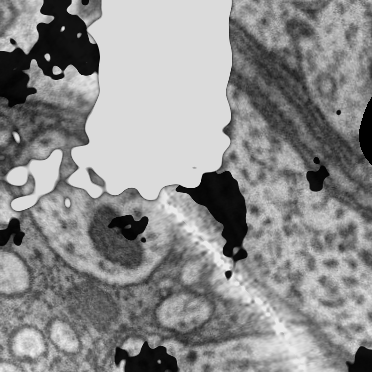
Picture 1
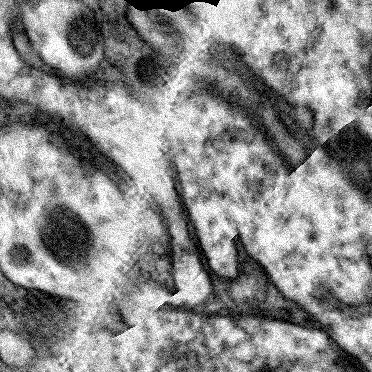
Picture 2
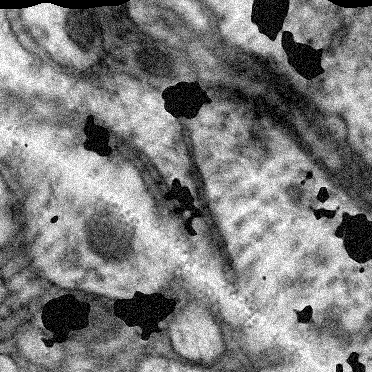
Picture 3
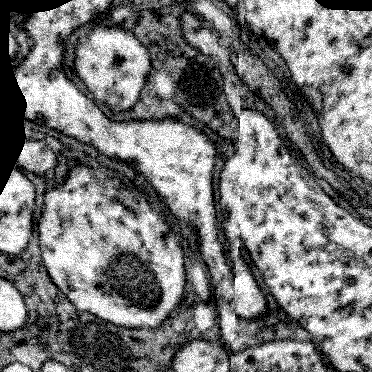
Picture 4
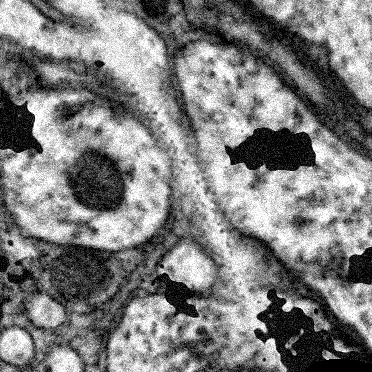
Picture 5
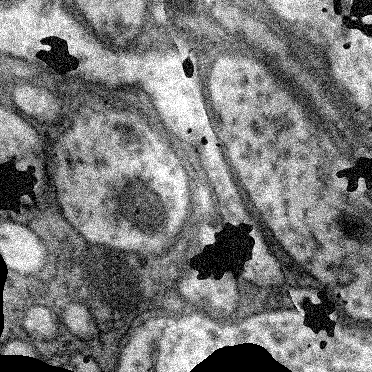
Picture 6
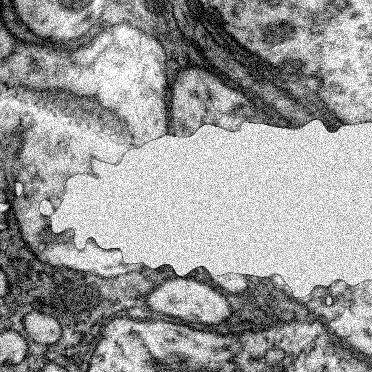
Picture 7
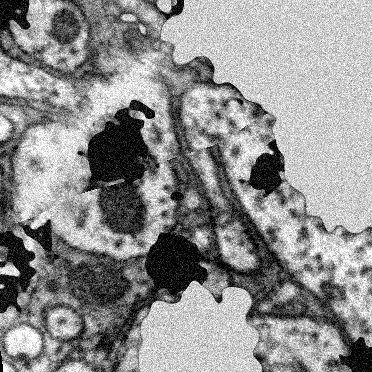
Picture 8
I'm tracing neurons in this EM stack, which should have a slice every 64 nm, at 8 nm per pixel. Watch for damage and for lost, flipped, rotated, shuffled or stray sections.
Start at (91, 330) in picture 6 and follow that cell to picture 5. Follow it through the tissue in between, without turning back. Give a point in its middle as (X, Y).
(41, 310)

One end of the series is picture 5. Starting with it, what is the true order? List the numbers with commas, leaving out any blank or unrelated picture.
5, 3, 2, 7, 8, 1, 4, 6

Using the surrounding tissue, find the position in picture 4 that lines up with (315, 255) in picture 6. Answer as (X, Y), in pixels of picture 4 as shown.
(309, 309)

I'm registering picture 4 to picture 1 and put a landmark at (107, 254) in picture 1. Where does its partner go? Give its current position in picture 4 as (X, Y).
(118, 288)

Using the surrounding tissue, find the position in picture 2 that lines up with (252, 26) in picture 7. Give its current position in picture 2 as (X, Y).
(264, 55)

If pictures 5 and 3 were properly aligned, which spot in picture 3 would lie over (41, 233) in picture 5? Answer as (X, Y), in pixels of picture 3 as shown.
(50, 275)

